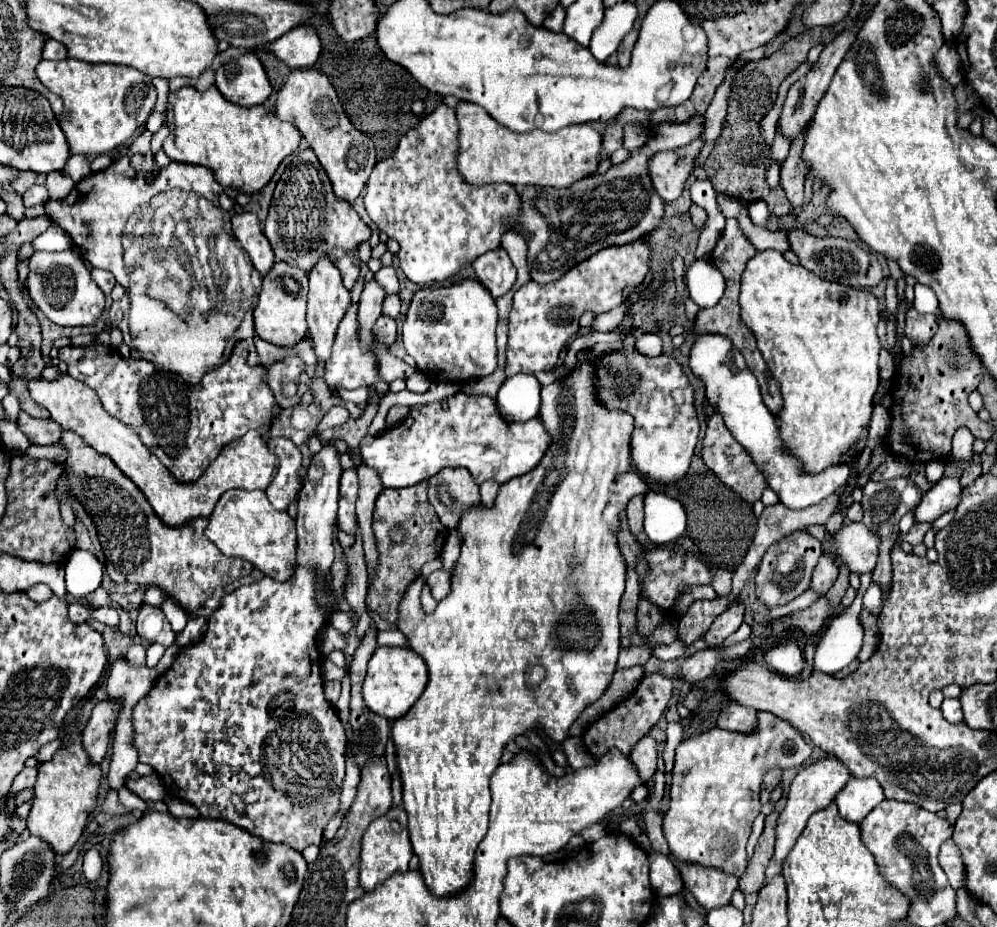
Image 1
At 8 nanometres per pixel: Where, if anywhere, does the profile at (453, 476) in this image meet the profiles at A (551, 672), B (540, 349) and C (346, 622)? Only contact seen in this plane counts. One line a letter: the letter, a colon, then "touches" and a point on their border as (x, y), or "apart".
A: touches (466, 512)
B: apart
C: apart

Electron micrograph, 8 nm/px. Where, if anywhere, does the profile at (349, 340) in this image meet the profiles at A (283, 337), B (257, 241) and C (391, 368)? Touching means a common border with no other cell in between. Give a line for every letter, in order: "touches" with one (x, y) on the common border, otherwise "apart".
A: apart
B: apart
C: touches (377, 368)

